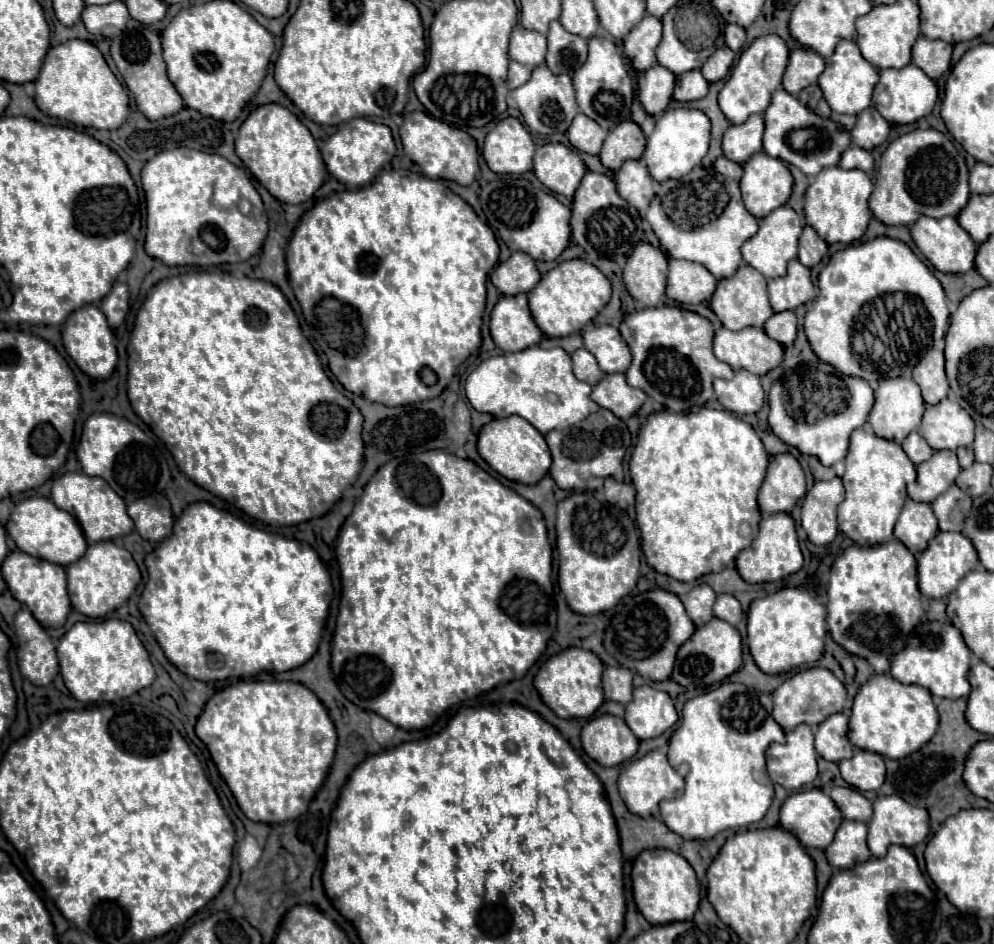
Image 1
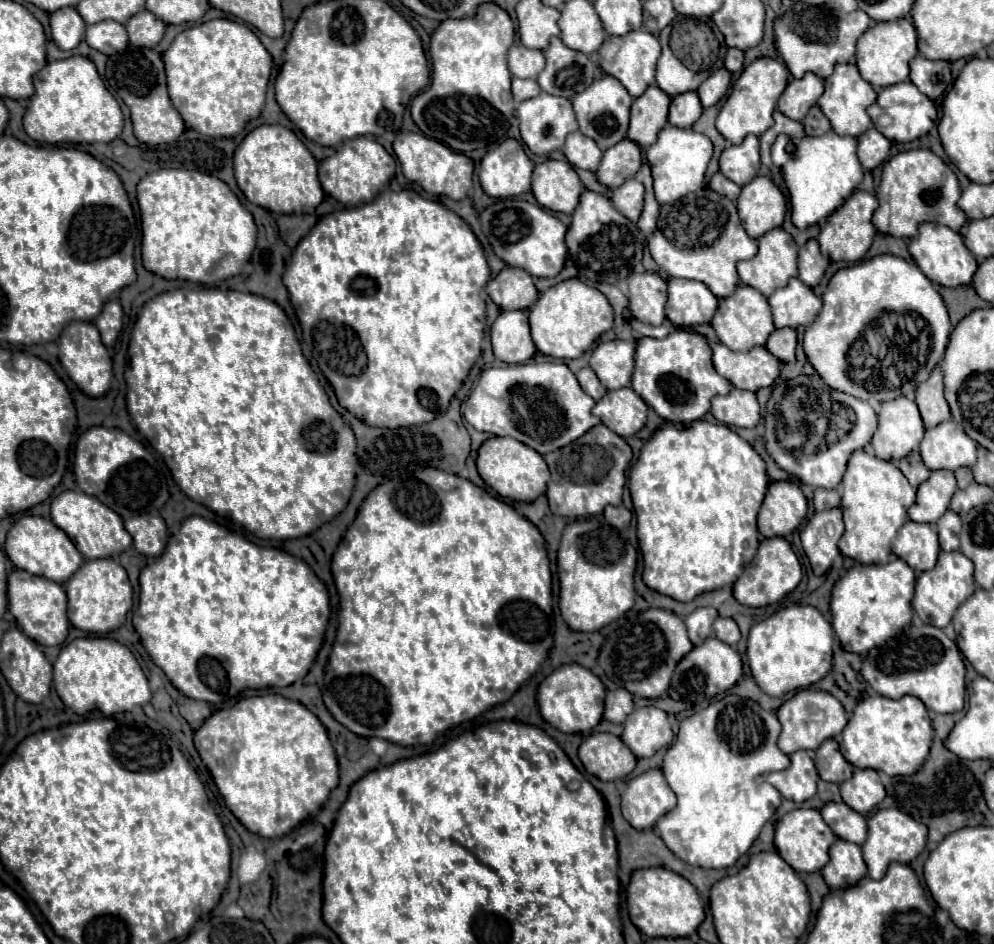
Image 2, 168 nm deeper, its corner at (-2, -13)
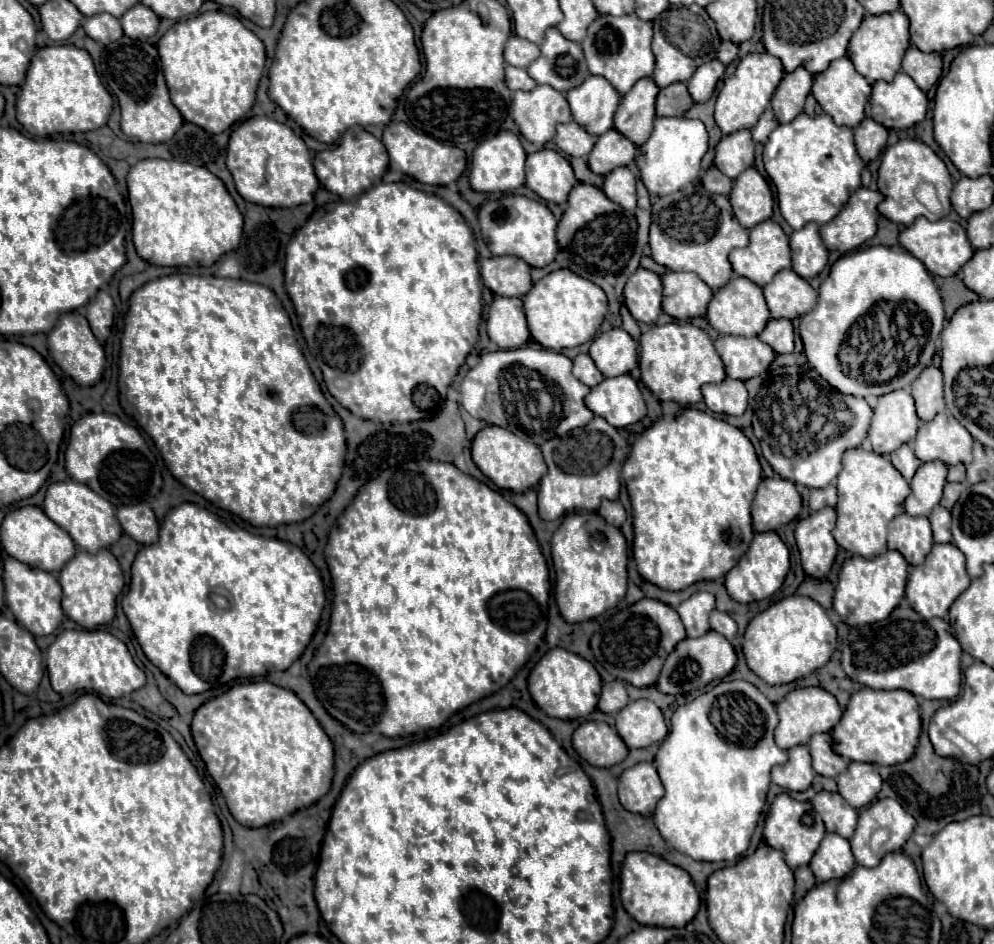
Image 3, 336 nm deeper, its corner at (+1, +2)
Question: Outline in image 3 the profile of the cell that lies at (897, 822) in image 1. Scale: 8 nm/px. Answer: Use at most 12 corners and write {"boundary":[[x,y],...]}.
{"boundary":[[893,798],[859,812],[849,840],[857,864],[873,868],[899,852],[917,820]]}

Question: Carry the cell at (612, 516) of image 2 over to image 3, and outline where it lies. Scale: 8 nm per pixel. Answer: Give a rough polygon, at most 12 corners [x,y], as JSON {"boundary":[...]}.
{"boundary":[[603,500],[599,512],[609,524],[621,526],[627,518],[619,500]]}

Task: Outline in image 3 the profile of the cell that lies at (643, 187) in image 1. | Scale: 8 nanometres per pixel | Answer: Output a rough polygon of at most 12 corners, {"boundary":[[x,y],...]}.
{"boundary":[[629,166],[605,174],[603,192],[625,210],[637,206]]}

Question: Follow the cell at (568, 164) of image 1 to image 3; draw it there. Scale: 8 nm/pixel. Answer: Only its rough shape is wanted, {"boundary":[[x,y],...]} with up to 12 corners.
{"boundary":[[555,150],[527,156],[527,186],[563,206],[577,184],[573,168]]}

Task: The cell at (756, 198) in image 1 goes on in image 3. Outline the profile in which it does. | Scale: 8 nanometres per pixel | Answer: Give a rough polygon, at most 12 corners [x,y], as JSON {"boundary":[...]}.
{"boundary":[[755,166],[735,178],[735,218],[753,228],[773,214],[773,192]]}

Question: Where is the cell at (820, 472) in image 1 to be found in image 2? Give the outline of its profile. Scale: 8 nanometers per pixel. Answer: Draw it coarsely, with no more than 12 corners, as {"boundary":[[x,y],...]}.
{"boundary":[[816,489],[814,509],[824,511],[840,507],[836,489]]}

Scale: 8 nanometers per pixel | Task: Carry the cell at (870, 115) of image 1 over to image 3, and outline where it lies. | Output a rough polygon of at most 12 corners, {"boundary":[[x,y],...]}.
{"boundary":[[873,118],[855,128],[855,146],[871,162],[887,144],[887,128]]}

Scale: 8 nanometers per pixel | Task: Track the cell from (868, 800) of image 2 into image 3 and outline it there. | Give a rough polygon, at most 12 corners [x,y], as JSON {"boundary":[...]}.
{"boundary":[[849,762],[837,776],[839,794],[863,808],[881,790],[875,764]]}

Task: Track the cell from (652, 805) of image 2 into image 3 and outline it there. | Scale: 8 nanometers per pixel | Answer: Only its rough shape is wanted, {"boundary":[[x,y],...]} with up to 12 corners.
{"boundary":[[651,762],[619,776],[619,800],[651,816],[665,788]]}

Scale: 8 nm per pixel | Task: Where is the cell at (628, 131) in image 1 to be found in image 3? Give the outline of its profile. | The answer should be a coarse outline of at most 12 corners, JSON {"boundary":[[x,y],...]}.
{"boundary":[[615,128],[601,134],[589,168],[607,174],[629,166],[635,144]]}

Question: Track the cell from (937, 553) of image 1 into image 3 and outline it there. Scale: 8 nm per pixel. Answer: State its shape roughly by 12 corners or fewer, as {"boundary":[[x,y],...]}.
{"boundary":[[933,544],[909,568],[907,600],[943,618],[971,578],[955,544]]}

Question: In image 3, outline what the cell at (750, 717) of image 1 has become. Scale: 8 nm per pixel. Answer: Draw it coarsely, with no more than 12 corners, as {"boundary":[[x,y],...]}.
{"boundary":[[721,682],[671,716],[653,820],[737,860],[787,760],[775,706]]}

